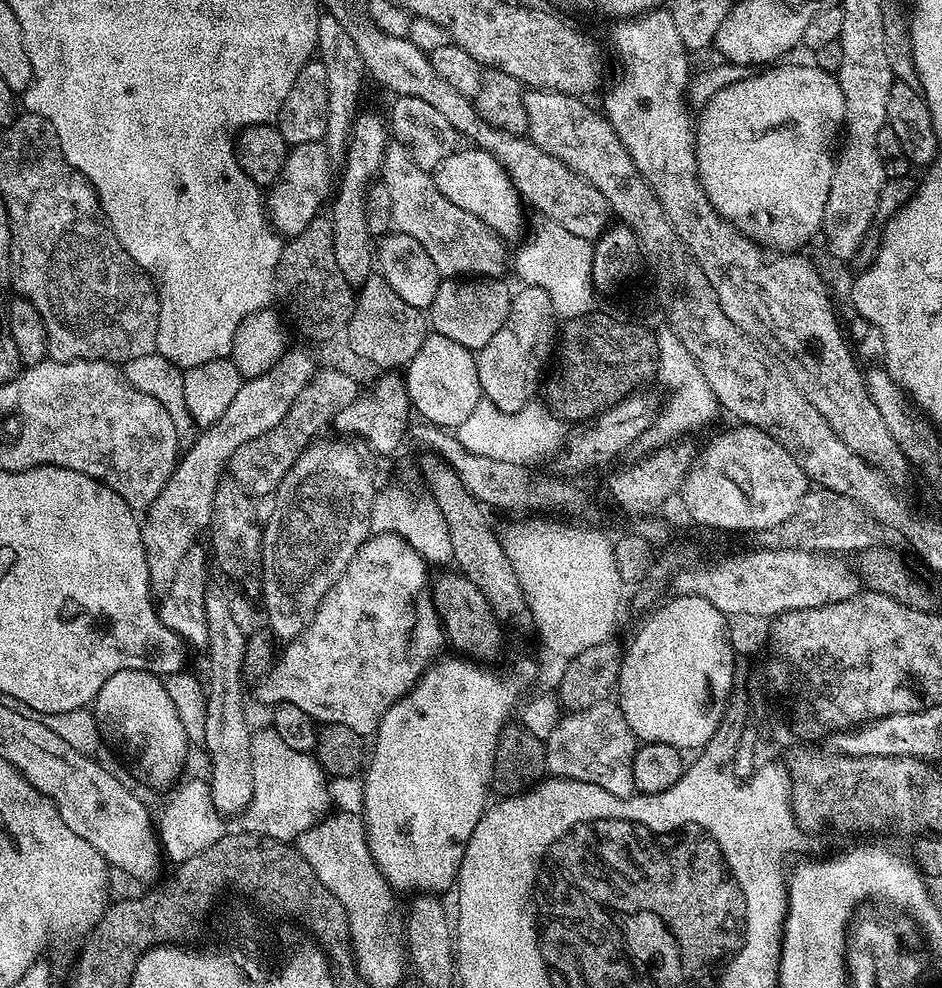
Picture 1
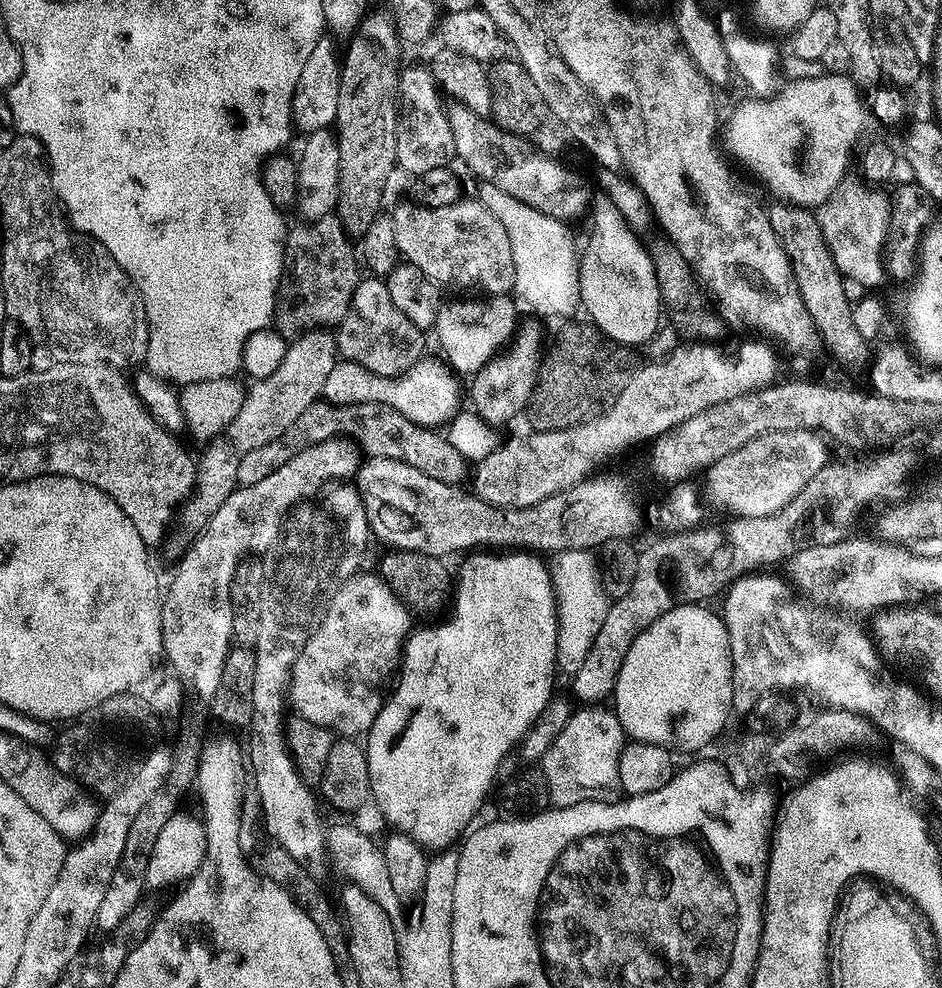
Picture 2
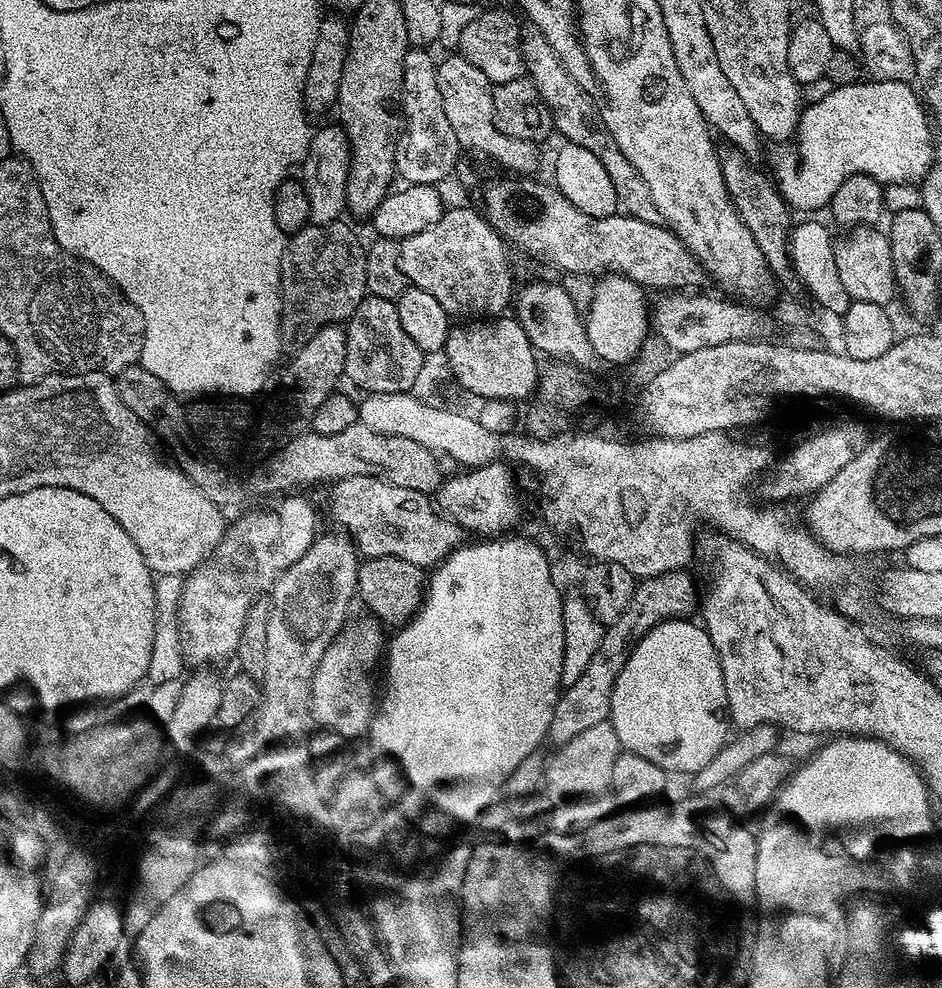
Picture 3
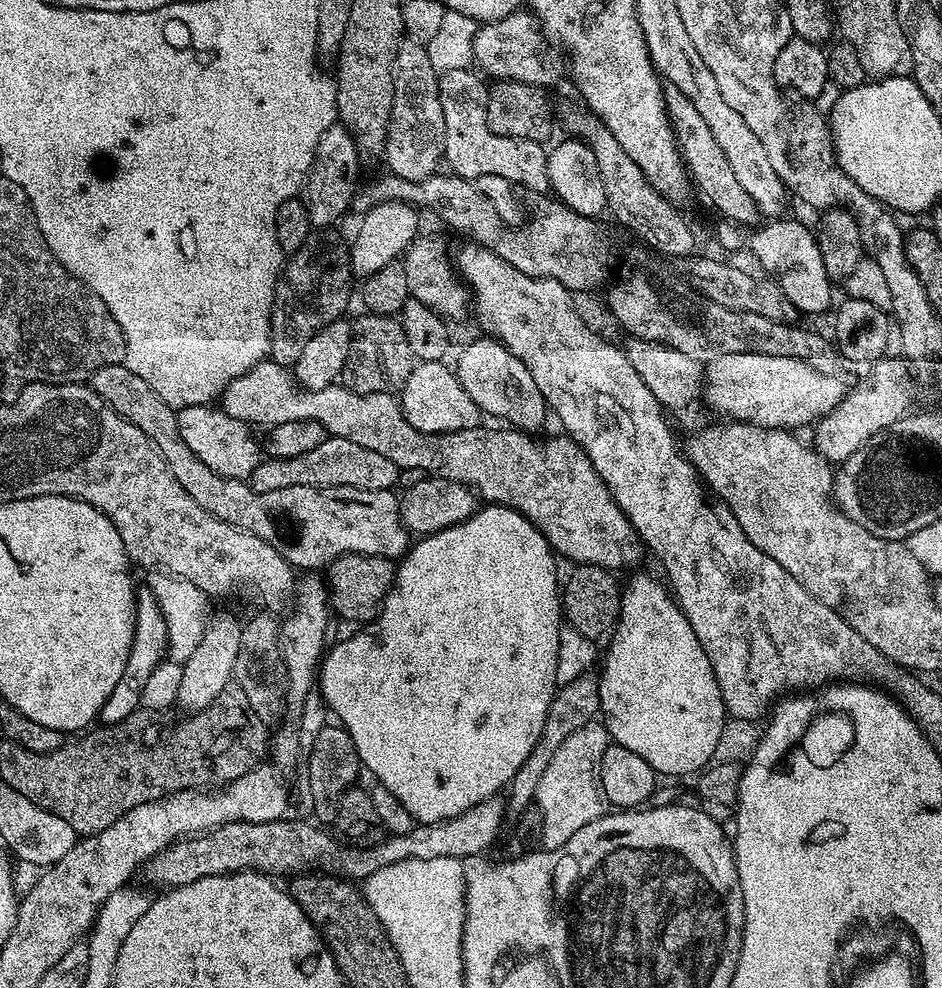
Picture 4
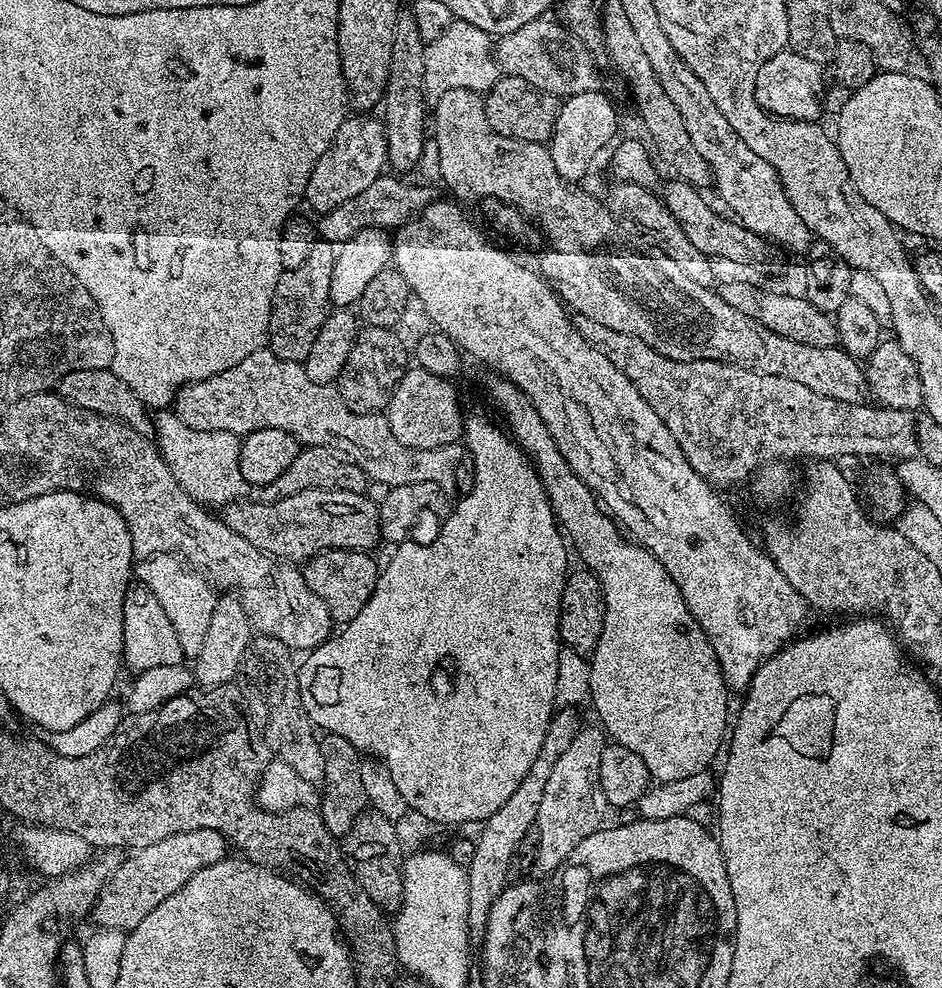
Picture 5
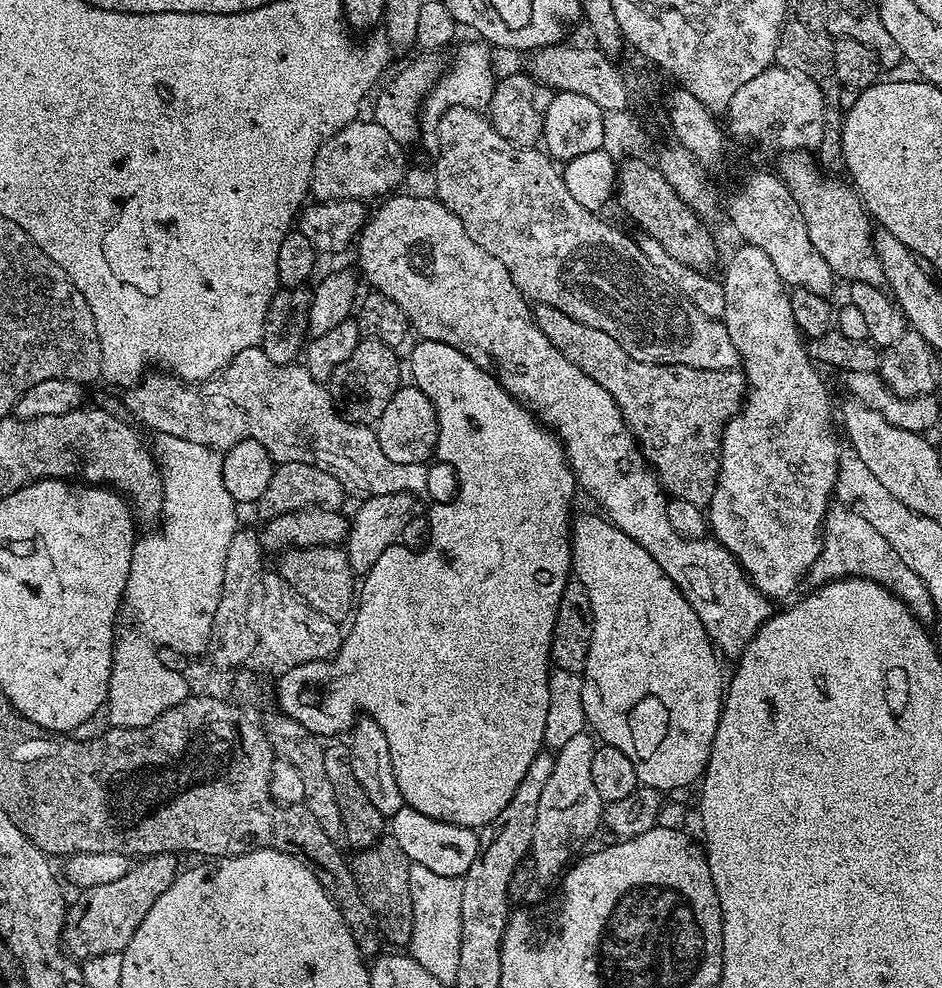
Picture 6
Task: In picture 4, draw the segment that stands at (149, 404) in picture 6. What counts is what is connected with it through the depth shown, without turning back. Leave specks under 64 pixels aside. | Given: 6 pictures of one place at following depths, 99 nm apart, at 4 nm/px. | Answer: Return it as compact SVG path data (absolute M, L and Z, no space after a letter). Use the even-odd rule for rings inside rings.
M272 359L258 362L258 366L242 374L242 378L234 378L234 382L230 382L230 386L226 386L226 390L219 397L218 404L230 418L238 418L249 426L273 426L284 422L298 422L299 419L313 420L327 429L328 436L341 436L350 442L356 442L358 446L366 446L366 450L374 450L374 454L390 458L390 462L394 462L397 469L417 468L420 474L465 484L478 494L481 501L503 504L504 507L513 508L523 514L557 553L563 554L567 548L576 552L572 556L573 565L593 564L617 570L616 568L628 568L640 560L642 544L637 532L632 528L624 511L614 502L610 490L594 470L583 448L567 435L559 434L560 436L540 441L536 440L540 438L533 438L527 432L513 430L508 426L481 426L434 436L430 432L420 432L408 423L399 399L391 392L358 394L339 383L322 390L310 390L301 386L287 367L276 364Z

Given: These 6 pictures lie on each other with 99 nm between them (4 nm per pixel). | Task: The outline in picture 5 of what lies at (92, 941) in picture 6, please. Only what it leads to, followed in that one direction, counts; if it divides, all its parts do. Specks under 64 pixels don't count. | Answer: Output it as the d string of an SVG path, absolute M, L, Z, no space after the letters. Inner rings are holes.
M186 830L182 834L170 834L170 838L162 838L162 842L135 849L117 863L111 876L104 881L100 897L91 910L91 919L96 919L101 929L131 930L154 910L154 906L166 902L174 890L182 890L198 870L229 859L228 851L228 839L218 834L218 830Z

